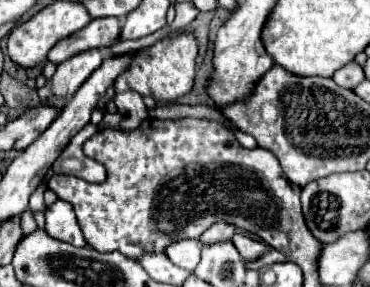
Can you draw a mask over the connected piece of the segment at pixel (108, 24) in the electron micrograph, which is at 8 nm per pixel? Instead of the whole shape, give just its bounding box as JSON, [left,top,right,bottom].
[48,18,122,64]

